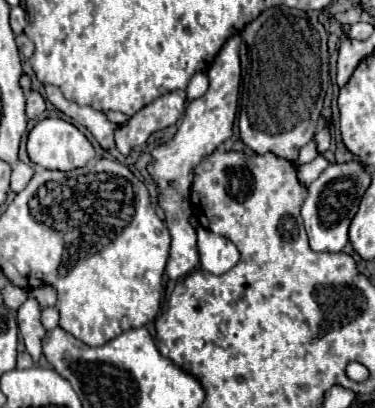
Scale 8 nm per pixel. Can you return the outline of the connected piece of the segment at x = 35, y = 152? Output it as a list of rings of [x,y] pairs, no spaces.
[[[43,118],[35,124],[35,128],[29,132],[27,138],[27,154],[31,162],[35,162],[41,168],[49,170],[75,170],[85,166],[89,160],[95,158],[91,142],[67,120],[63,118]]]

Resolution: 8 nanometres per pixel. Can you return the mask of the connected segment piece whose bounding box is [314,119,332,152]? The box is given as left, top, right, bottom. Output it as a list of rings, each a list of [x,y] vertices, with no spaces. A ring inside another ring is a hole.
[[[330,119],[327,126],[321,130],[321,132],[317,132],[314,136],[314,140],[317,140],[317,148],[323,152],[323,150],[329,150],[330,148],[330,132],[329,132],[329,126],[331,126],[332,120]]]

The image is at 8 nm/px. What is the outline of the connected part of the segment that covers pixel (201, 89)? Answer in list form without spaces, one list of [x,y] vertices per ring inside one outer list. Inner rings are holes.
[[[195,74],[195,78],[191,78],[189,86],[187,86],[187,100],[195,100],[195,98],[201,98],[205,92],[207,92],[207,86],[209,86],[209,80],[207,80],[207,74]]]

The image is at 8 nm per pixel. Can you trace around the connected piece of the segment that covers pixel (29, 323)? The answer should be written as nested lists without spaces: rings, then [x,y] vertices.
[[[27,298],[21,308],[17,310],[17,322],[19,322],[19,332],[25,340],[27,352],[31,354],[33,362],[39,364],[41,358],[41,338],[45,334],[45,328],[41,324],[41,306],[35,298]]]

